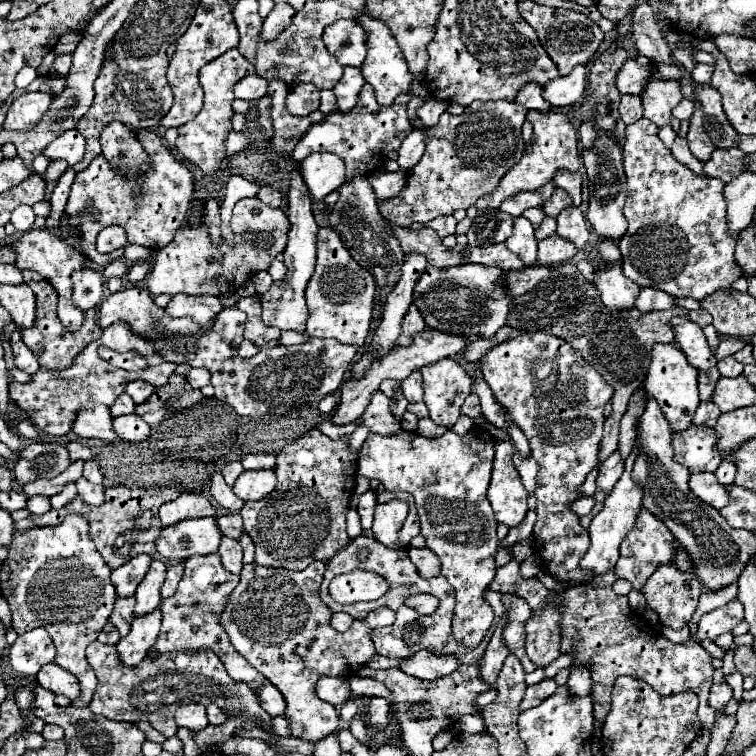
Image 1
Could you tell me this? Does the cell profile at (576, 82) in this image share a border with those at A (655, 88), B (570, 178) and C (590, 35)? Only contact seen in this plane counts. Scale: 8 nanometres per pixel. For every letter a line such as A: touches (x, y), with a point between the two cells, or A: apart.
A: apart
B: apart
C: touches (573, 69)

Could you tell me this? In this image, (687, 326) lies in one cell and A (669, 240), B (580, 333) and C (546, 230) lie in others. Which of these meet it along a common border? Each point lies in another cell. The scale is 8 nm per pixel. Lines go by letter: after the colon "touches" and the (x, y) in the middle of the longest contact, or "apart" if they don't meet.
A: apart
B: touches (672, 325)
C: apart

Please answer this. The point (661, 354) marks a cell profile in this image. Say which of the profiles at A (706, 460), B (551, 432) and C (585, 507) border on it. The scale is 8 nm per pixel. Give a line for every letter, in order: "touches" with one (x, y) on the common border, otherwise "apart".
A: touches (683, 430)
B: apart
C: apart

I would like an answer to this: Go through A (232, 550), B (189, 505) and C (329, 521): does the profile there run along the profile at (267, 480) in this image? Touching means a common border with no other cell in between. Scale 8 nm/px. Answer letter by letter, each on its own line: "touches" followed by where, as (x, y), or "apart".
A: apart
B: apart
C: touches (266, 494)

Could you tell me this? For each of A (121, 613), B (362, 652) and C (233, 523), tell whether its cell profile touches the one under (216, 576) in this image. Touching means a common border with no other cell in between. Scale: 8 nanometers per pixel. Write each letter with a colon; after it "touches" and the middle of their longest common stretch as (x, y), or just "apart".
A: apart
B: touches (233, 645)
C: apart

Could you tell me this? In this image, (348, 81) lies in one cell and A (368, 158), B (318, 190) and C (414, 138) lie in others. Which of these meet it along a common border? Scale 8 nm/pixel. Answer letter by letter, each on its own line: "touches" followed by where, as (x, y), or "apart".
A: touches (356, 101)
B: apart
C: apart

